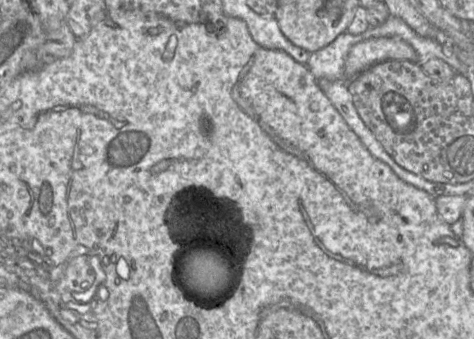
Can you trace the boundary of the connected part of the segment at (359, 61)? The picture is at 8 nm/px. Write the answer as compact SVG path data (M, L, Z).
M398 37L372 38L354 45L347 56L344 79L348 82L386 60L408 60L418 63L415 49Z

